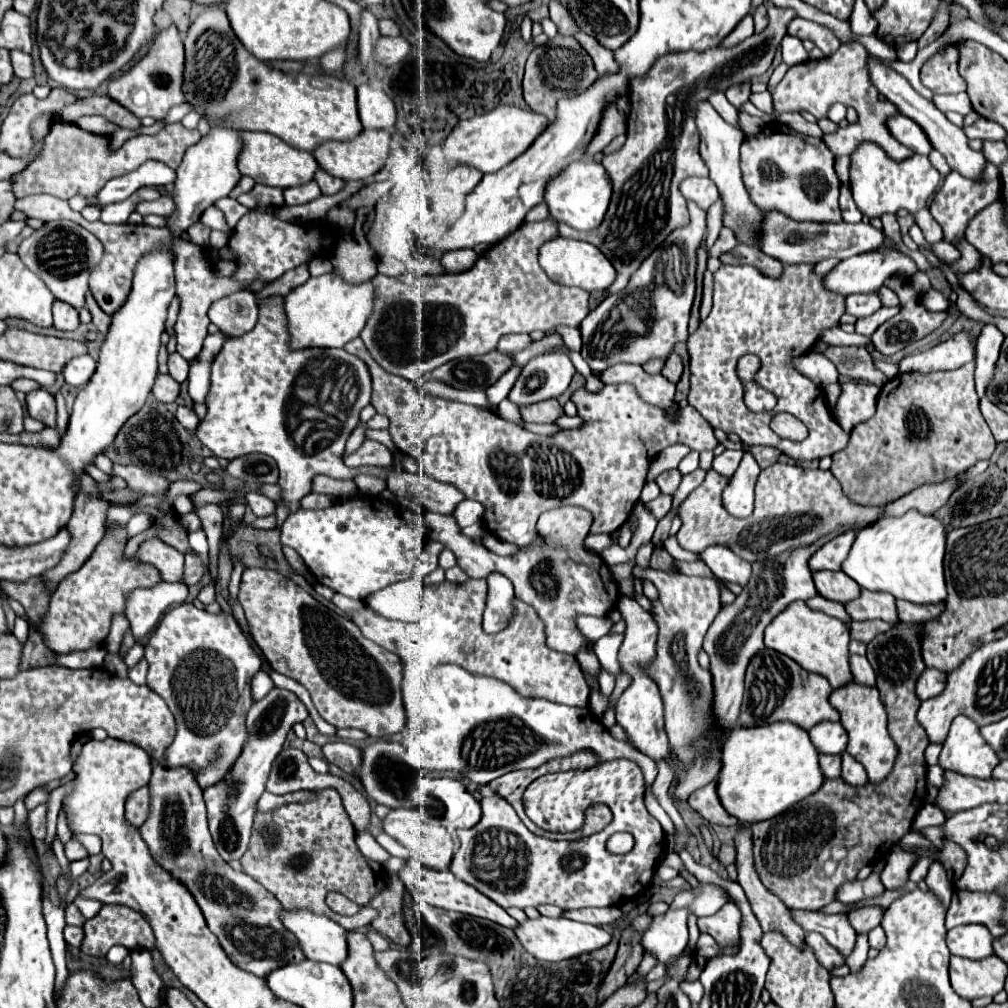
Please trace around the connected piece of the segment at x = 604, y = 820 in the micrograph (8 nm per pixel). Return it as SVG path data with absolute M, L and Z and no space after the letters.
M595 804L586 809L586 813L584 813L584 825L582 825L578 831L572 831L571 833L551 833L544 831L544 829L541 829L538 825L532 825L530 819L528 819L528 825L530 825L530 831L532 831L532 833L542 835L542 837L546 837L546 839L576 841L576 839L580 839L580 837L592 835L592 833L596 833L596 831L602 831L611 821L612 812L609 807L604 804Z

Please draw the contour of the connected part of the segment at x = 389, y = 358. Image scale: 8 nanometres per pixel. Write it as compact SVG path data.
M544 219L538 223L526 223L516 229L512 235L502 239L484 251L476 265L462 273L444 273L440 277L414 277L412 273L404 273L400 277L376 275L372 279L374 285L374 309L368 317L360 339L366 349L374 357L374 361L388 373L404 377L412 383L426 381L426 373L432 369L458 359L458 357L474 357L494 351L498 339L506 333L530 333L544 331L550 333L558 325L578 327L582 319L588 315L588 291L564 287L548 279L538 263L538 247L556 237L556 225L552 219Z

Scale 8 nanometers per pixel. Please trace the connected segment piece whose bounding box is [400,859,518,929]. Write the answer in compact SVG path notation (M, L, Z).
M408 859L406 865L400 869L400 879L402 879L402 883L406 885L406 889L410 891L410 895L414 897L416 903L432 905L432 907L446 909L446 911L458 911L458 913L464 913L464 915L480 917L480 919L488 919L488 921L494 921L494 923L498 923L502 927L510 927L510 929L514 929L518 925L518 921L512 919L500 905L486 899L480 891L476 891L468 883L456 879L450 871L434 871L434 869L420 865L414 859Z

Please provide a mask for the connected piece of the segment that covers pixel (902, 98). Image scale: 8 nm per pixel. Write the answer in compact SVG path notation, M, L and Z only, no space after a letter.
M870 59L870 61L868 61L868 69L870 69L870 77L872 77L872 83L876 85L876 89L878 89L890 103L896 105L898 113L906 115L908 119L912 119L914 123L920 125L920 129L926 133L930 145L946 157L948 165L950 165L954 171L962 173L964 177L976 181L976 179L980 177L980 169L984 169L984 161L986 161L986 159L984 159L984 155L982 155L980 151L974 151L974 149L968 147L968 139L966 139L964 131L962 131L960 127L952 125L952 123L934 107L932 101L928 101L928 99L924 99L920 93L916 93L916 91L912 89L912 85L910 85L902 75L894 73L894 71L888 69L886 65L882 65L878 59Z

